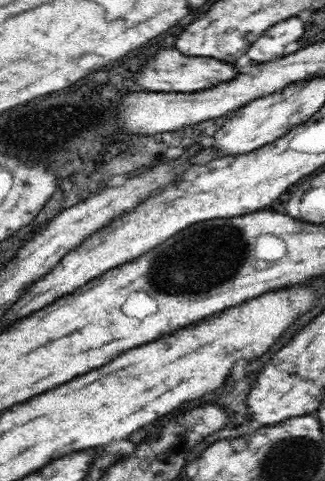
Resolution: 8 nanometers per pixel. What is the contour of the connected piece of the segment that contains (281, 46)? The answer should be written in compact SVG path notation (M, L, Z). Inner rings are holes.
M287 18L285 22L279 22L277 26L271 26L247 52L249 58L257 62L269 62L273 58L279 58L285 54L287 44L301 38L305 32L305 24L299 18Z

